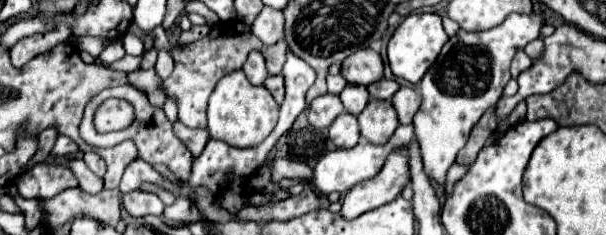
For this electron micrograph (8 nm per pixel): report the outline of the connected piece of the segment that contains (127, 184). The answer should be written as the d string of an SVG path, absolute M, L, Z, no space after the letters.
M135 158L135 160L127 166L127 170L125 170L125 174L123 174L123 178L121 178L119 190L121 190L121 192L137 190L137 188L141 186L141 182L161 184L161 186L165 186L165 188L169 188L171 192L177 192L177 194L181 194L181 196L187 196L187 194L189 194L189 190L177 190L175 184L171 184L169 180L163 180L161 174L155 172L155 168L153 168L151 164L147 164L145 160Z

